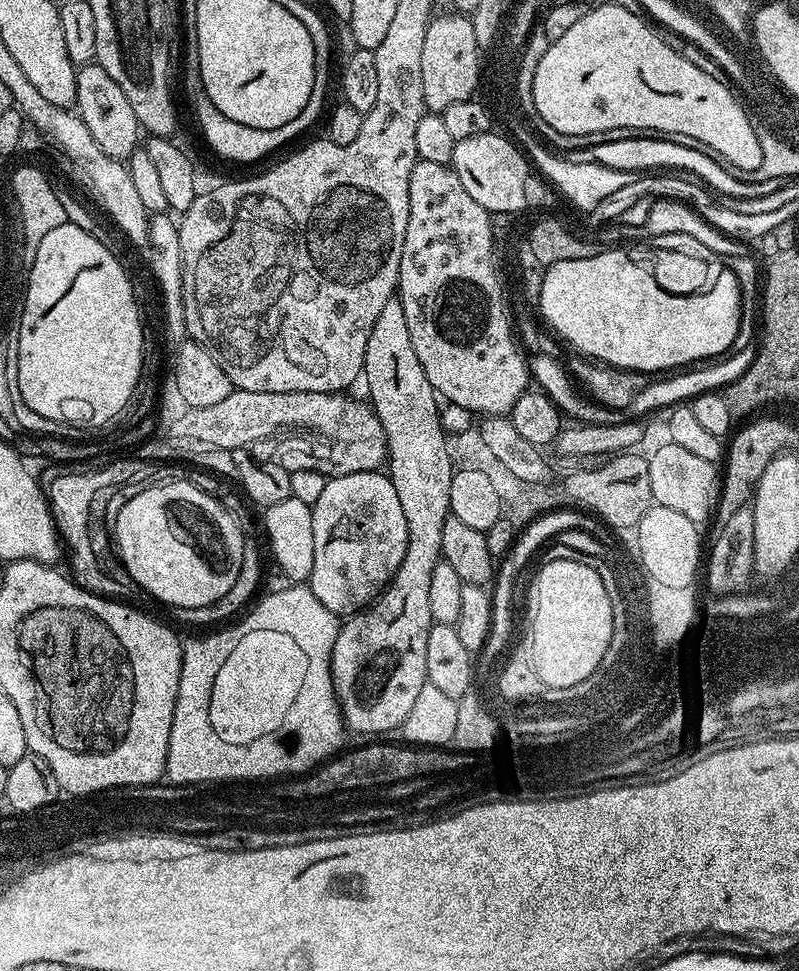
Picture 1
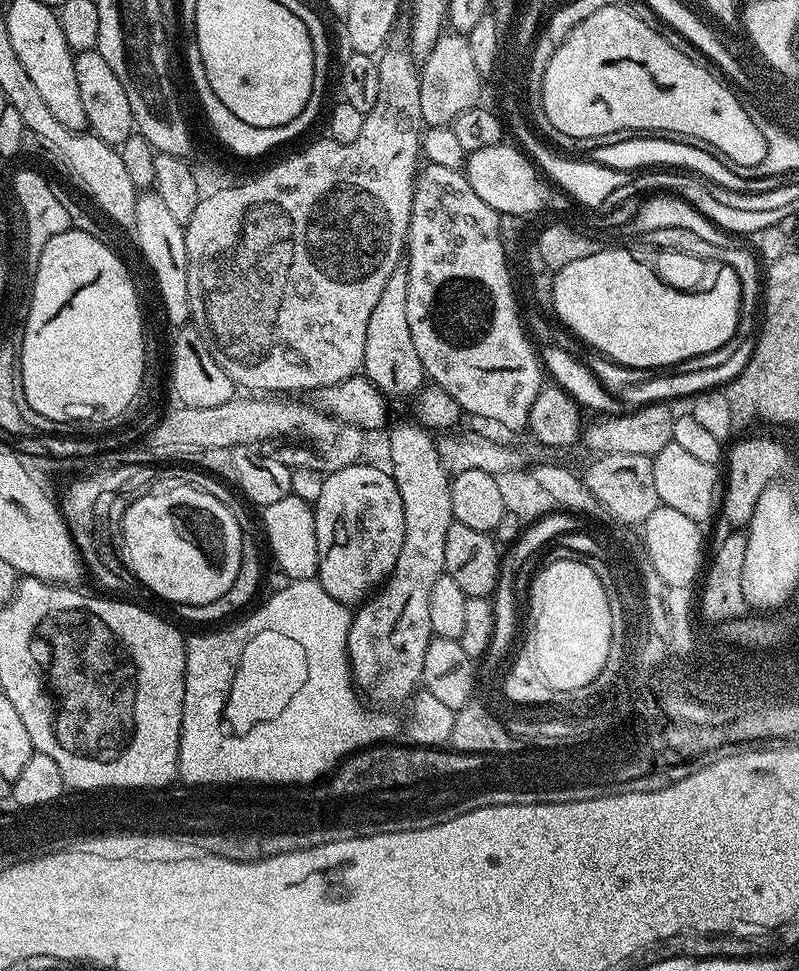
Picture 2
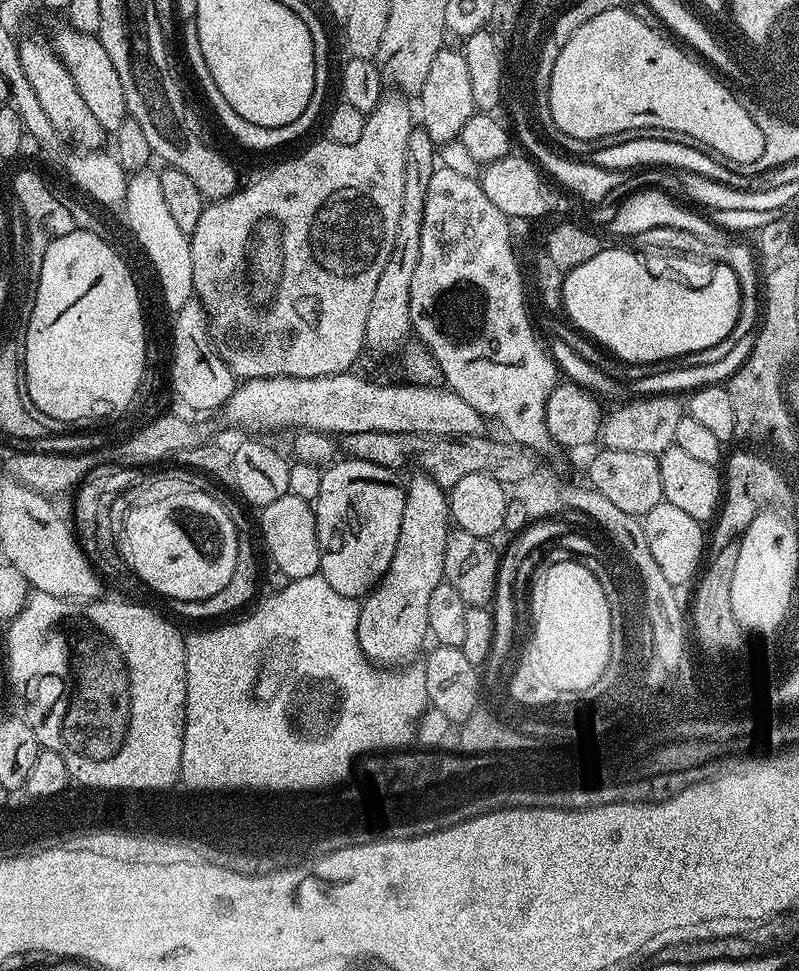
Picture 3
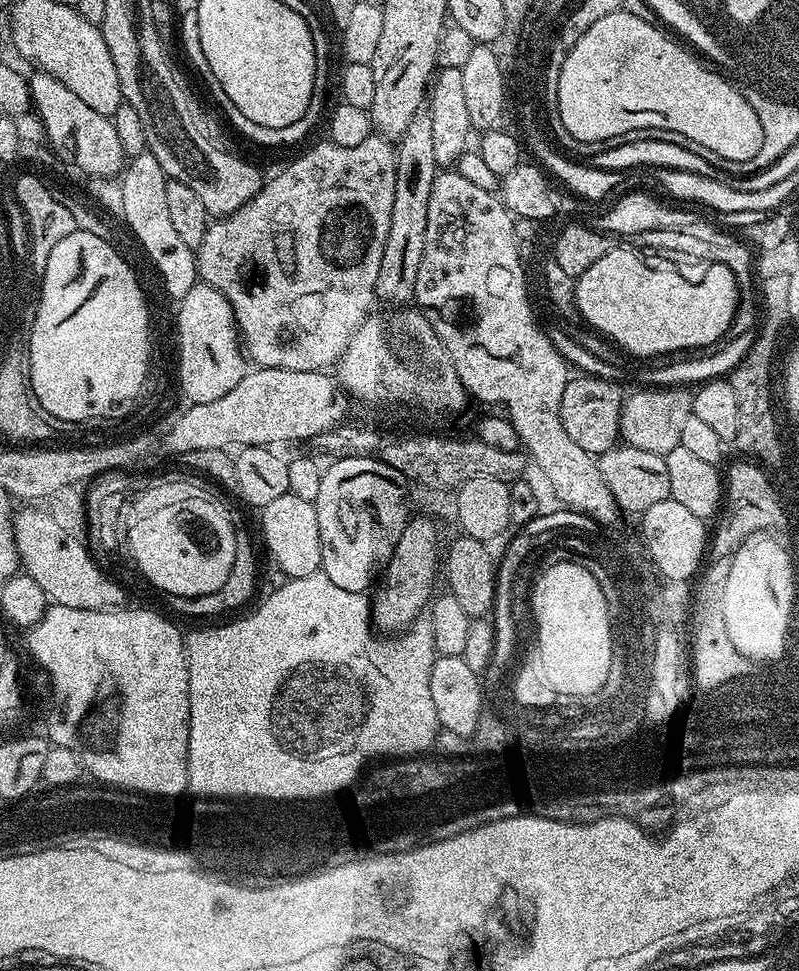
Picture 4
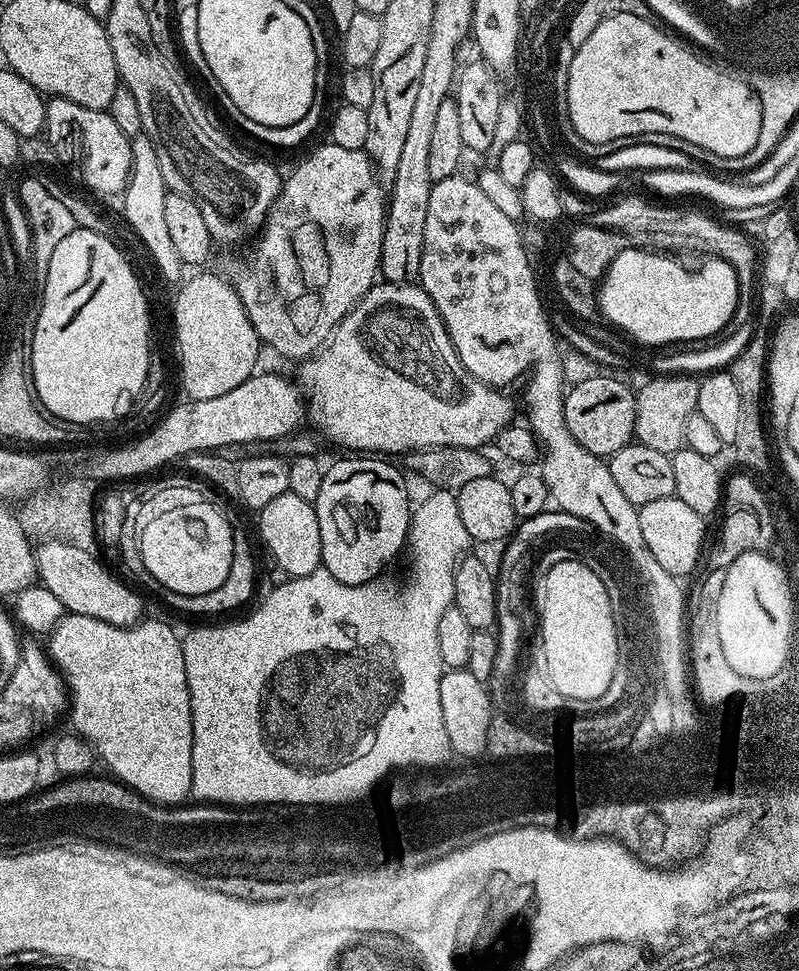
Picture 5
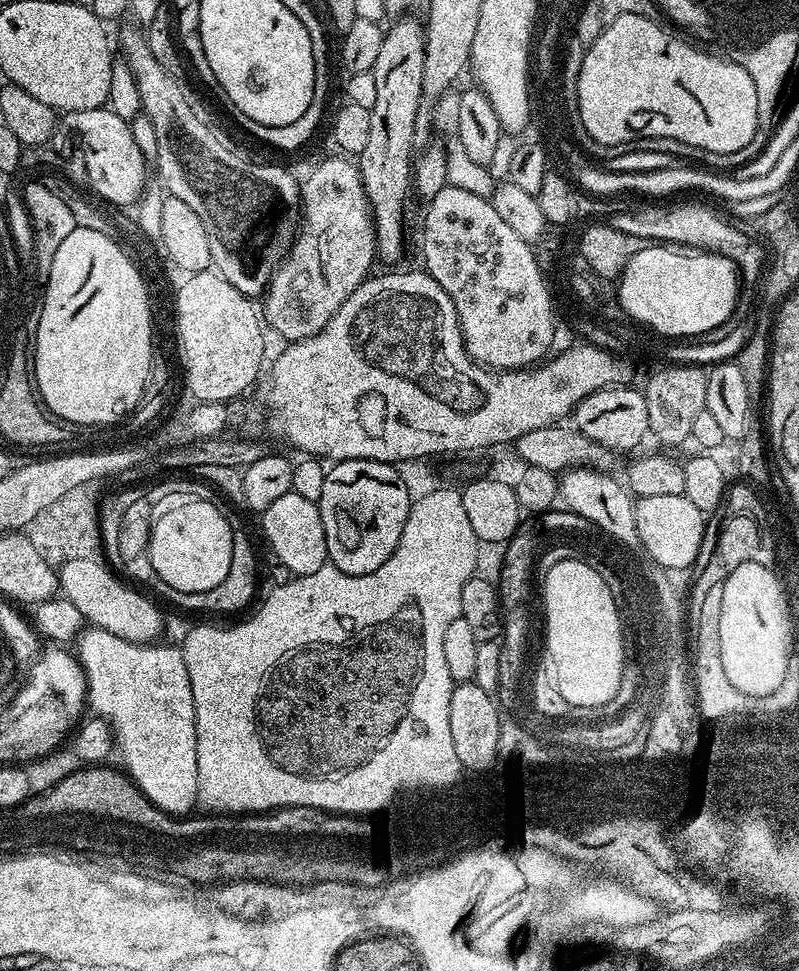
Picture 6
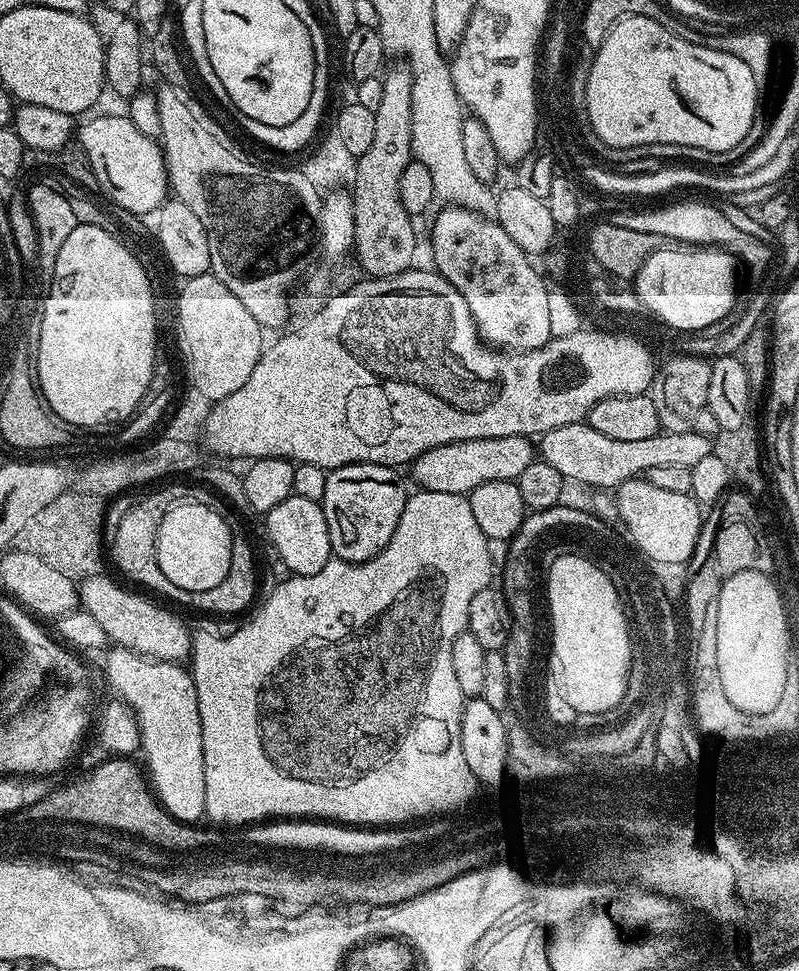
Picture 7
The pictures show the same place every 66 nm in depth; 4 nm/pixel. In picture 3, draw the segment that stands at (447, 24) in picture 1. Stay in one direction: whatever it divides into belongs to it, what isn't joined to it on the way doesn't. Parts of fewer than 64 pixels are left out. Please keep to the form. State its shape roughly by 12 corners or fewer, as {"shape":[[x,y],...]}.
{"shape":[[440,49],[418,97],[439,146],[478,109],[463,51]]}

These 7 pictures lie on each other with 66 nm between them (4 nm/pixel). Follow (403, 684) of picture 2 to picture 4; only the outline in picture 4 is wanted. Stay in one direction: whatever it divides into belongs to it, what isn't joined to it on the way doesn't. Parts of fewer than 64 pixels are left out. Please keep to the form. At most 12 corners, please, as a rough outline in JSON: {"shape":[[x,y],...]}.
{"shape":[[413,515],[370,600],[399,634],[421,619],[438,580],[440,536]]}

